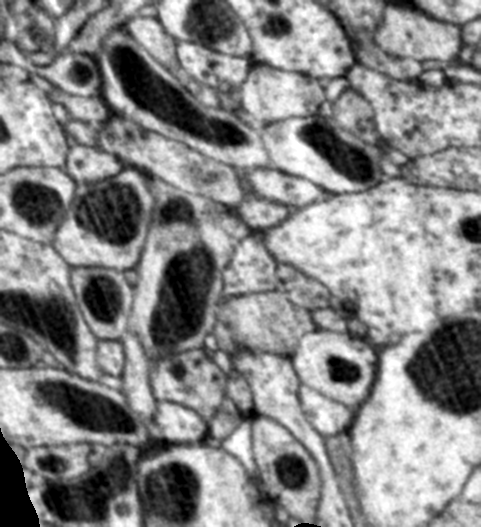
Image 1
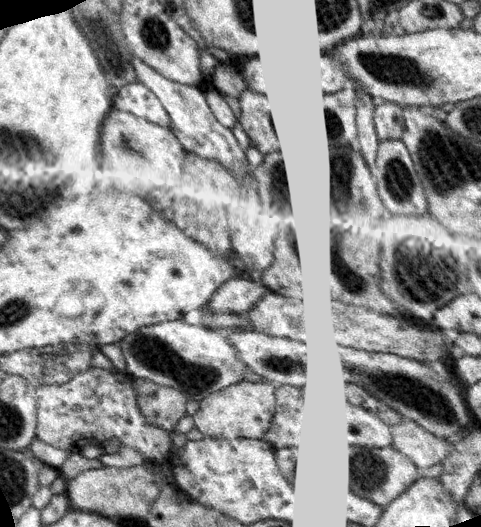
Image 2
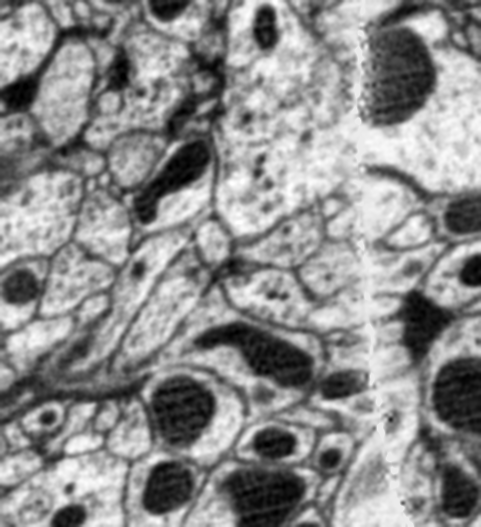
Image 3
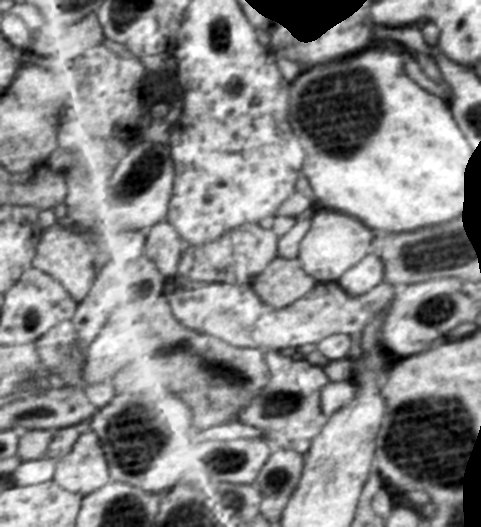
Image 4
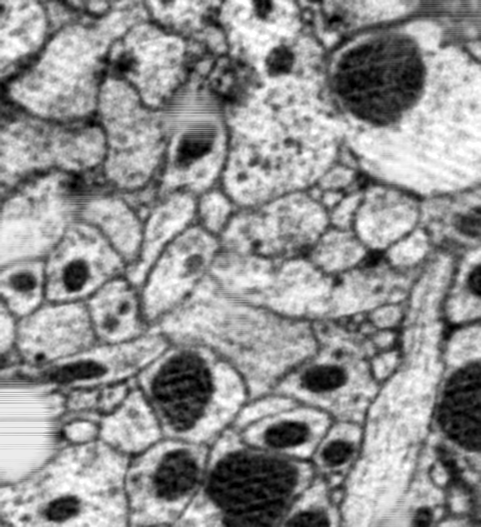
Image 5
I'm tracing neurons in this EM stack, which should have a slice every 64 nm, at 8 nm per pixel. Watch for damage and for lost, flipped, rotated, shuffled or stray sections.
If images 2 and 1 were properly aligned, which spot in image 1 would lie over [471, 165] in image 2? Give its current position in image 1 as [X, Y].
[25, 307]

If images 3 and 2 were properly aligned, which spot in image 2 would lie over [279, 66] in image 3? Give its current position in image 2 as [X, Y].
[28, 295]

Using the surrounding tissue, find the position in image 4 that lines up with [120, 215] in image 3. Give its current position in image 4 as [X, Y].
[78, 246]

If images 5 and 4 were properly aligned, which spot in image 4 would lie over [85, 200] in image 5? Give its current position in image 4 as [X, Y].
[43, 241]

